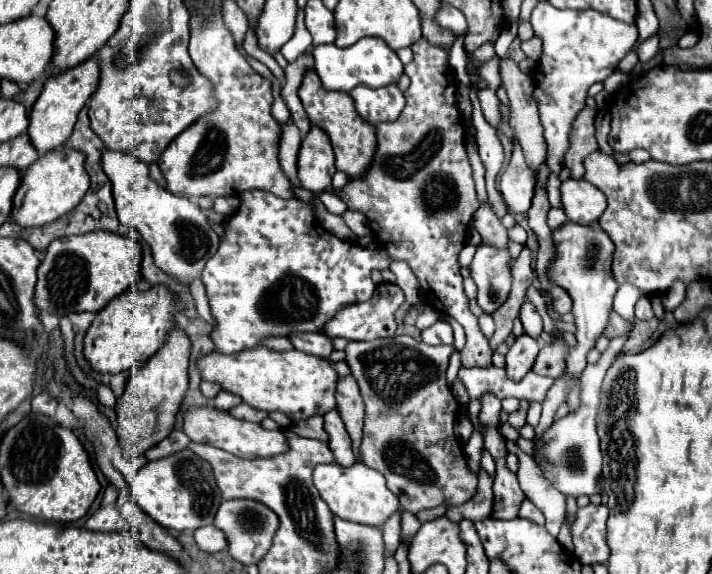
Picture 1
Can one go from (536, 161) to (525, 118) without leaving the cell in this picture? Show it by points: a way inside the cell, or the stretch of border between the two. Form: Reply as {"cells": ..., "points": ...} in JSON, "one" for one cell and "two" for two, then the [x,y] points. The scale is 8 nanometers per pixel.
{"cells":"one","points":[[529,140]]}

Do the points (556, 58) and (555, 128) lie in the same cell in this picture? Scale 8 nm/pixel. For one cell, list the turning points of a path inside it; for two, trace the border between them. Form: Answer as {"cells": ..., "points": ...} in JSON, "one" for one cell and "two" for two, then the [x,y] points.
{"cells":"one","points":[[563,91]]}

